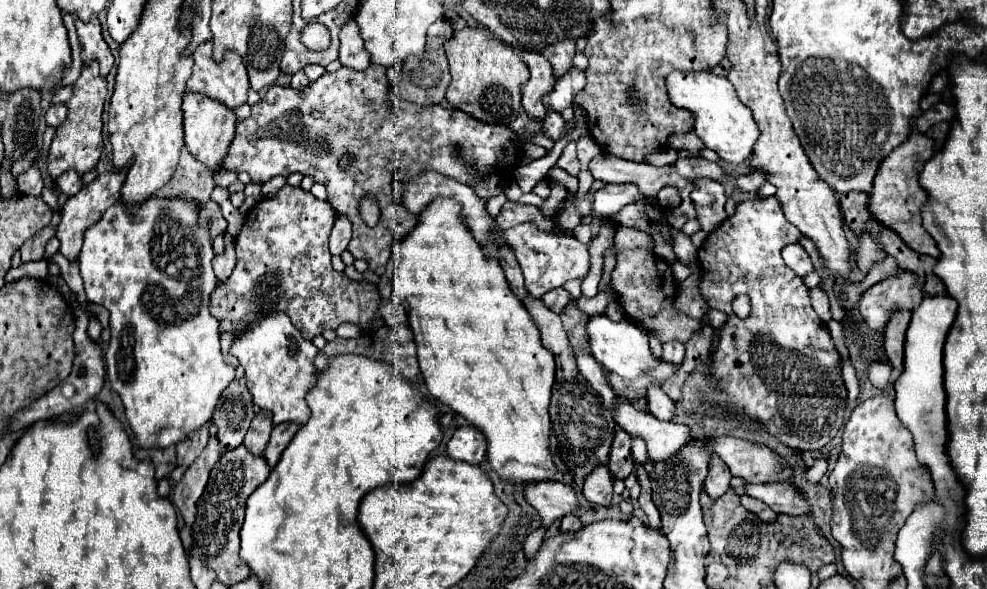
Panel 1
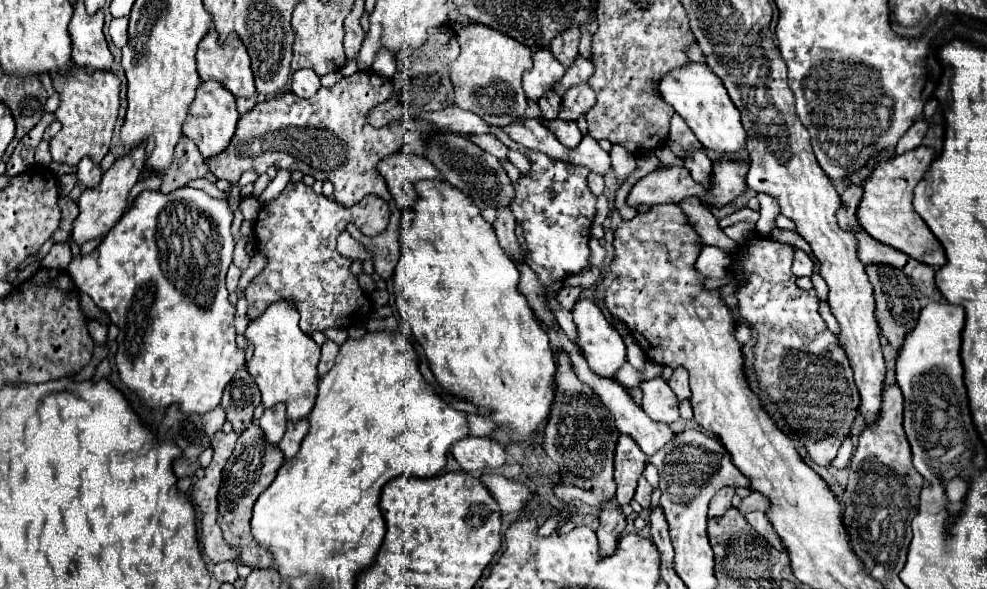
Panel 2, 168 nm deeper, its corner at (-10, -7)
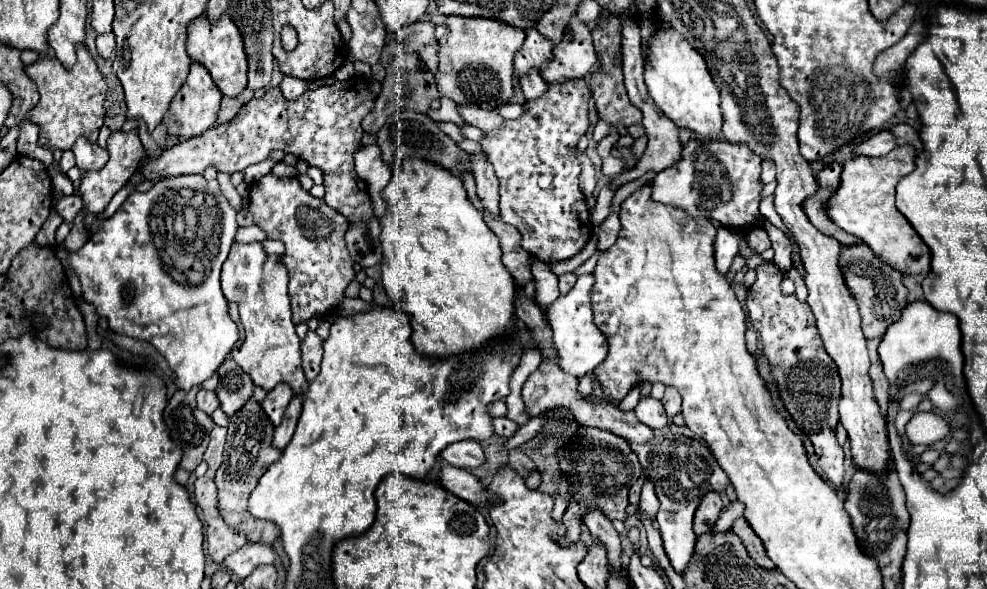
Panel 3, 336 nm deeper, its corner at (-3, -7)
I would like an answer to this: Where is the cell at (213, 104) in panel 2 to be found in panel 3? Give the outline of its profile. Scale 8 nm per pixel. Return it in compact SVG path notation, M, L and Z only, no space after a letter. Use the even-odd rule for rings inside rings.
M193 62L183 88L179 90L179 94L175 94L175 98L171 100L169 110L163 116L163 124L167 126L167 132L171 136L177 136L179 140L187 140L187 138L203 134L207 128L211 128L215 124L221 96L223 94L219 92L215 82L211 80L211 74L207 72L207 68L203 64Z

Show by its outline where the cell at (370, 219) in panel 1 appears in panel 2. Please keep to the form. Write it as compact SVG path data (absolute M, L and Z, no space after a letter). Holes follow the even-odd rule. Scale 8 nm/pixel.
M290 182L276 200L260 210L254 224L258 252L266 256L268 264L246 288L248 320L264 314L270 304L286 300L294 302L294 308L300 312L300 328L308 336L328 328L348 330L352 326L364 326L372 316L374 306L360 290L356 276L350 272L352 260L338 254L336 238L346 230L348 222L354 222L362 233L376 236L388 226L388 220L390 208L380 196L370 194L360 204L342 208L334 200L314 194L314 190L302 182Z

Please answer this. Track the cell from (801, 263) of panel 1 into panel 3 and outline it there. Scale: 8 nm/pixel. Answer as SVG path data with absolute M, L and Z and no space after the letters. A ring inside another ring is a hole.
M769 220L763 222L763 228L767 230L767 234L771 238L771 244L773 244L773 250L775 250L773 260L777 262L777 266L781 270L789 270L793 266L793 262L791 262L791 242L789 242L787 234L783 234L783 230L775 228Z

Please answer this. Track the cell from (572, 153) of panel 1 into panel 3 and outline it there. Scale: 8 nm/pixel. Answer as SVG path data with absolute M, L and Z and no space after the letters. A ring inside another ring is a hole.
M571 78L563 84L549 84L547 92L539 100L527 100L523 104L525 112L521 118L505 120L497 132L485 132L479 142L489 162L495 166L495 174L499 178L501 218L521 232L521 246L545 264L555 264L559 260L575 256L591 236L589 210L585 206L585 196L579 190L581 162L575 156L579 138L585 136L591 126L589 98L591 90L583 78Z

